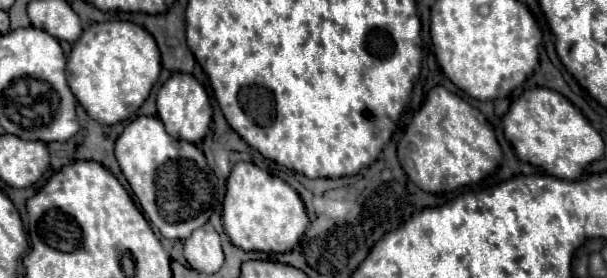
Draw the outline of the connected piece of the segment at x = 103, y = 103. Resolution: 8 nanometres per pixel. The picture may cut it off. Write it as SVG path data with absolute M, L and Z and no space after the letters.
M119 20L99 22L83 30L81 38L73 44L73 50L67 60L67 84L75 94L77 102L87 110L87 114L93 120L111 126L111 124L129 120L137 114L141 104L147 100L153 88L153 82L159 78L159 70L161 70L161 56L155 40L145 28L131 22L119 22Z

